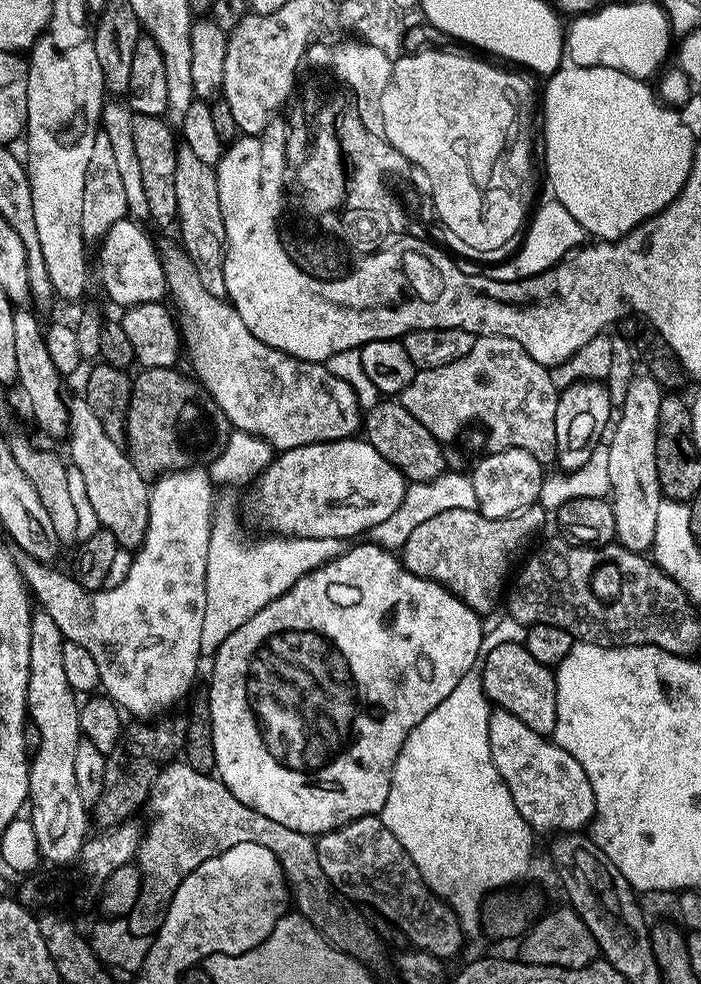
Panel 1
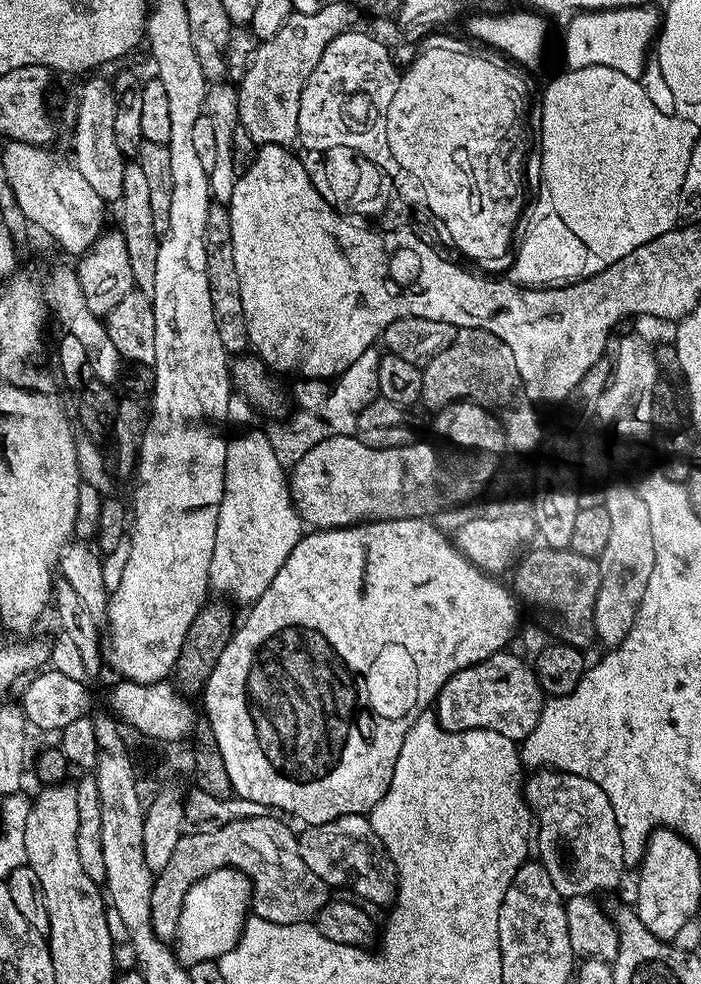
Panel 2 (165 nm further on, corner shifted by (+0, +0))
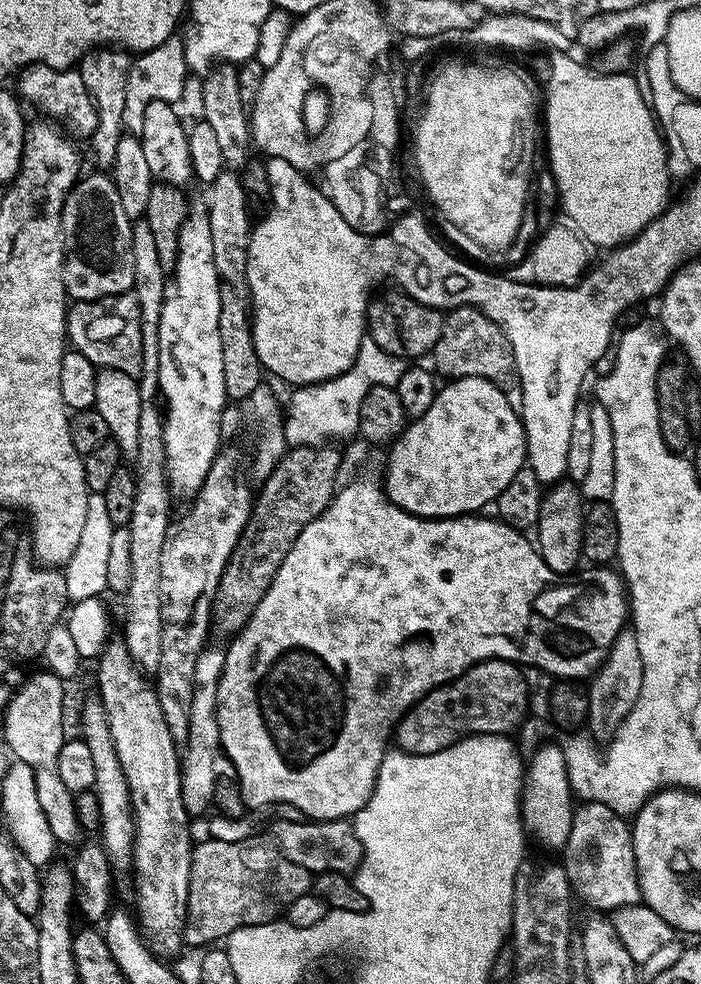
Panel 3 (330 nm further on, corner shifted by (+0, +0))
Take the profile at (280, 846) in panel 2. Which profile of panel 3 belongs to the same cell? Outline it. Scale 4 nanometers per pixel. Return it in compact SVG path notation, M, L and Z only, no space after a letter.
M252 838L236 842L205 839L192 849L185 945L212 946L239 928L275 921L296 898L310 892L313 873L287 860L271 843L255 844Z

